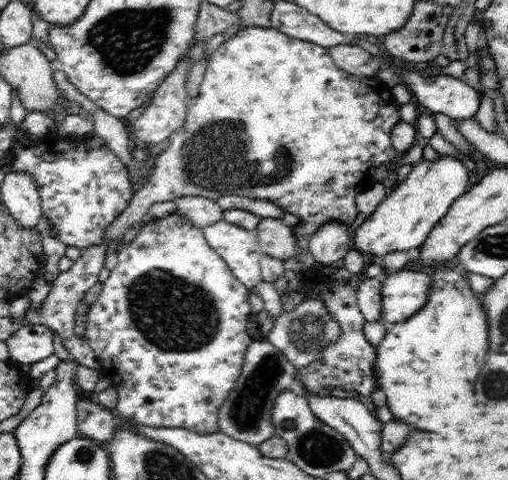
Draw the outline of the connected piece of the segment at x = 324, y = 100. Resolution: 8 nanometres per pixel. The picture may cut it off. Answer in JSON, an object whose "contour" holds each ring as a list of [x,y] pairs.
{"contour":[[[272,26],[241,28],[234,36],[228,37],[225,42],[209,56],[208,65],[199,86],[198,95],[194,98],[187,99],[187,117],[184,124],[171,136],[166,145],[165,152],[162,152],[162,154],[157,157],[152,176],[150,176],[146,184],[137,190],[133,200],[130,201],[128,210],[105,230],[105,240],[107,240],[107,242],[82,249],[78,261],[66,270],[66,272],[59,273],[54,281],[54,286],[52,286],[50,293],[44,300],[44,304],[42,304],[41,310],[36,311],[36,308],[29,308],[26,316],[27,321],[30,322],[30,324],[46,325],[58,332],[58,336],[62,337],[64,346],[66,346],[68,352],[70,352],[71,356],[73,356],[78,363],[82,366],[99,370],[100,361],[96,358],[96,353],[90,349],[87,339],[80,339],[80,337],[76,337],[76,333],[74,333],[74,314],[76,314],[76,308],[80,306],[80,302],[82,302],[82,298],[84,298],[84,294],[88,292],[88,289],[99,283],[100,270],[104,267],[104,260],[111,250],[111,247],[115,244],[115,238],[121,238],[132,224],[142,221],[143,216],[155,202],[172,201],[174,198],[180,198],[180,196],[203,196],[204,198],[212,200],[216,200],[221,196],[265,198],[266,200],[270,200],[270,202],[276,202],[276,205],[286,210],[286,213],[300,217],[299,223],[293,227],[293,232],[297,238],[297,243],[302,248],[308,248],[312,233],[316,232],[322,224],[326,224],[326,222],[330,222],[330,220],[342,219],[343,222],[350,222],[352,225],[356,225],[359,222],[360,217],[355,204],[357,194],[368,190],[375,183],[376,169],[381,168],[385,163],[390,163],[396,157],[398,151],[392,145],[390,135],[393,128],[400,121],[402,121],[402,119],[399,112],[399,105],[392,96],[390,87],[378,76],[365,77],[348,74],[336,66],[336,63],[330,56],[329,48],[289,37],[287,34],[280,32]]]}

